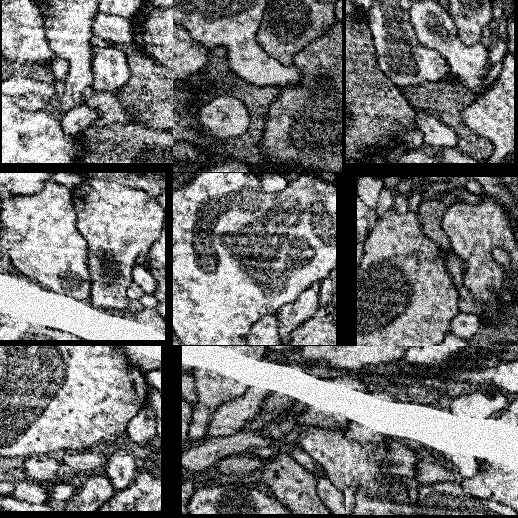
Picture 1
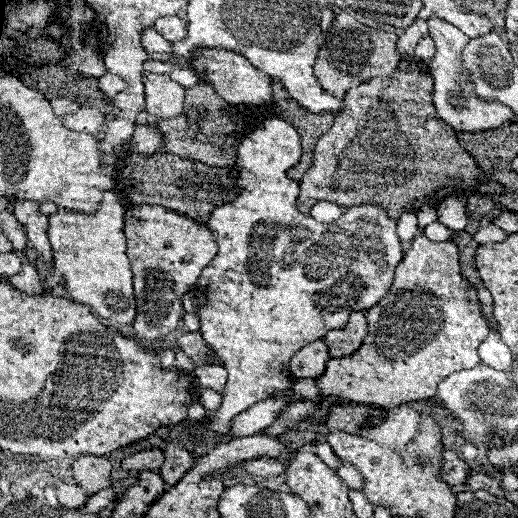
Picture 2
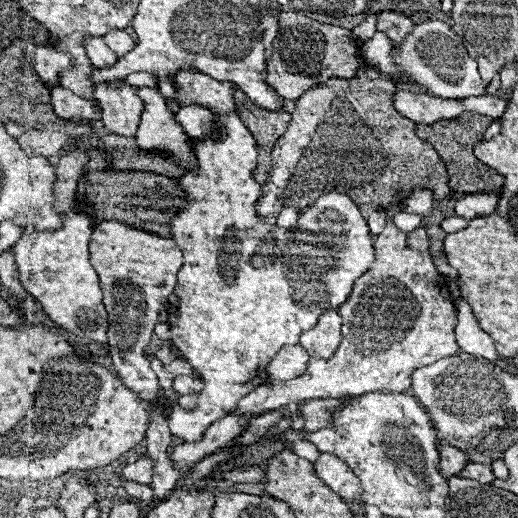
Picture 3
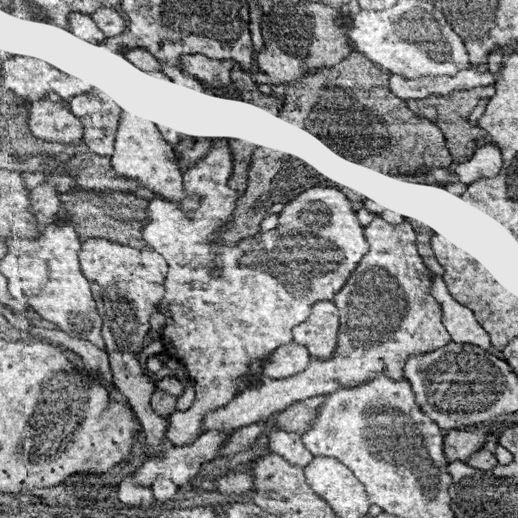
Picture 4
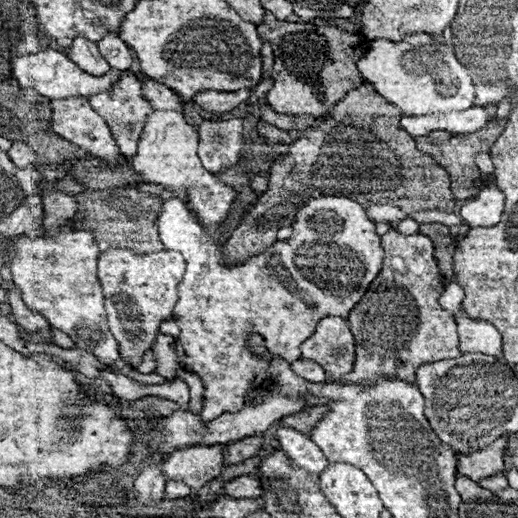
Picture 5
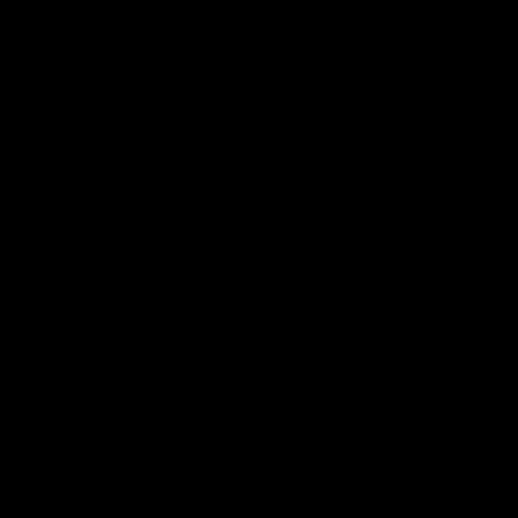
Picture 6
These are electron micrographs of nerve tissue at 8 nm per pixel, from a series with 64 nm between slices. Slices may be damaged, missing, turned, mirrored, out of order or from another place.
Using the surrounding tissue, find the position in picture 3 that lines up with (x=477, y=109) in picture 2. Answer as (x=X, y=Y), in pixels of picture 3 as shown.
(x=434, y=99)

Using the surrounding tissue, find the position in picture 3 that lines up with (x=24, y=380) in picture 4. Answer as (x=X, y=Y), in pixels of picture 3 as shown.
(x=27, y=372)

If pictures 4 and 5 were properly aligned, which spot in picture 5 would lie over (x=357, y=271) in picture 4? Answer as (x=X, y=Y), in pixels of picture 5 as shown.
(x=371, y=287)

